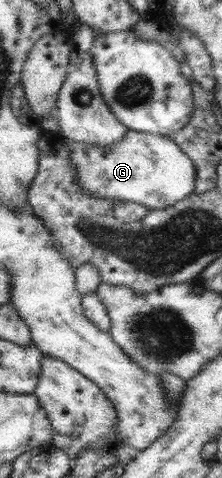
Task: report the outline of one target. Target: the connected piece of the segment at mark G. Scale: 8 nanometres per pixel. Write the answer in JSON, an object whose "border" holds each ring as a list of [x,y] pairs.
{"border":[[[129,131],[126,136],[110,146],[88,146],[77,142],[67,142],[61,139],[68,147],[71,164],[75,166],[74,174],[78,179],[78,186],[87,194],[95,198],[113,202],[135,202],[148,210],[163,210],[184,201],[189,194],[195,191],[196,166],[191,157],[184,154],[181,148],[169,138],[159,134]]]}

